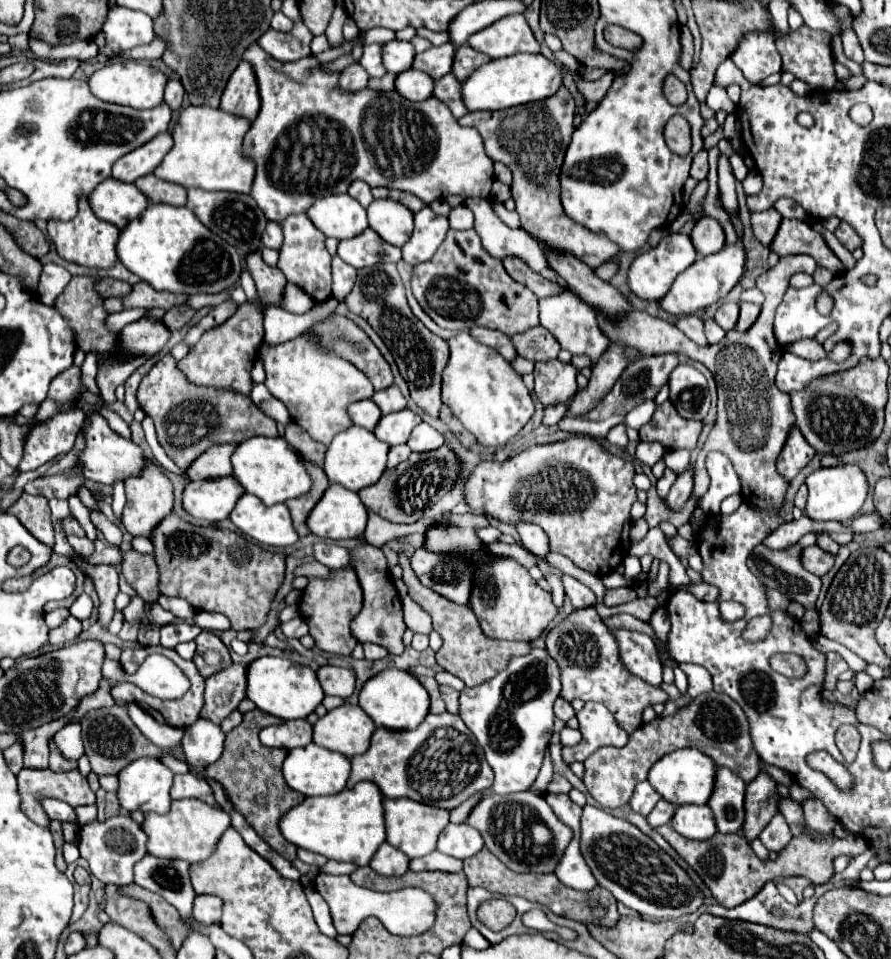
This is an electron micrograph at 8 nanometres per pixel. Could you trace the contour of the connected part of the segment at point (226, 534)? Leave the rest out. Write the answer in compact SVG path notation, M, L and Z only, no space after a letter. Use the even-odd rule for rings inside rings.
M170 513L154 529L152 545L156 549L156 563L160 569L160 593L162 595L182 597L182 599L190 601L198 611L224 613L232 621L232 629L236 629L236 631L258 629L264 625L266 615L270 611L270 603L272 603L280 583L284 581L284 569L286 569L284 553L266 551L252 539L242 537L240 533L234 533L228 529L196 527L174 513Z

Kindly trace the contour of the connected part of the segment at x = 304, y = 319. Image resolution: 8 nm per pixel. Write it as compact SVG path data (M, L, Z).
M330 297L326 303L312 307L304 315L294 315L294 313L288 313L286 309L266 307L266 311L264 311L264 331L266 331L264 343L276 345L276 343L284 343L284 341L298 337L304 329L308 329L308 325L312 325L314 321L324 321L330 313L334 313L336 305L338 305L338 301L334 297Z

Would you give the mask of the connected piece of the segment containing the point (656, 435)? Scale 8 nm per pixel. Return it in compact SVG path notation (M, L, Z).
M670 399L656 407L654 417L640 427L642 441L660 441L666 449L694 449L704 423L680 417Z

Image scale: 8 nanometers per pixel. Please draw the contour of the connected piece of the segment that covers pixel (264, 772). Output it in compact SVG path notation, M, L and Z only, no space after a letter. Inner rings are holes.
M260 709L248 711L244 715L244 721L234 727L228 735L226 735L226 743L224 743L224 753L218 761L214 761L212 765L208 765L208 769L204 769L204 777L212 777L216 781L220 781L228 795L232 797L232 803L236 807L236 811L240 811L246 821L254 827L254 831L274 849L278 851L282 857L286 857L288 861L296 859L296 845L292 845L290 841L284 839L284 835L280 833L280 817L284 813L288 813L294 805L300 805L304 801L304 795L290 789L284 781L282 775L282 763L288 755L288 749L272 749L272 747L264 747L258 739L258 733L266 727L266 725L276 725L276 723L284 723L280 717L268 715Z

